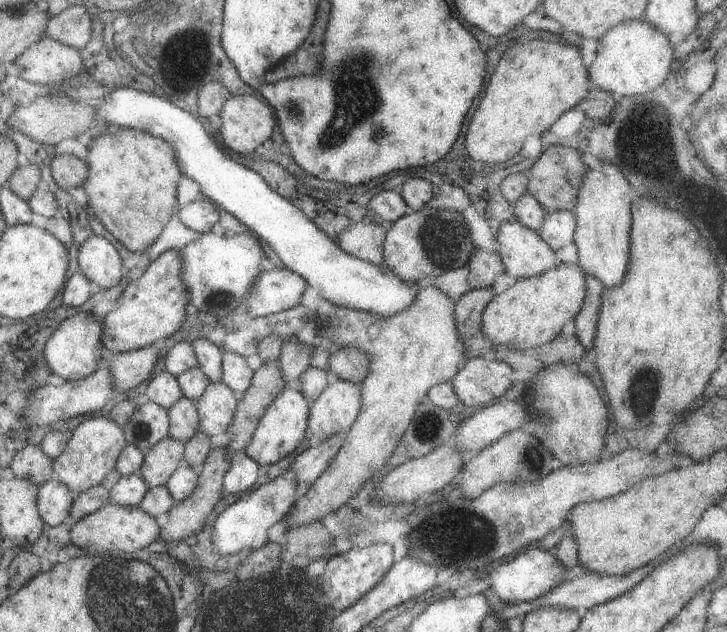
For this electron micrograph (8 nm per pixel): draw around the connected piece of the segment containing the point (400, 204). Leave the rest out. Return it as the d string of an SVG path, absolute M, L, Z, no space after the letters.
M385 189L370 198L365 204L365 219L369 223L392 223L407 211L400 193L396 189Z

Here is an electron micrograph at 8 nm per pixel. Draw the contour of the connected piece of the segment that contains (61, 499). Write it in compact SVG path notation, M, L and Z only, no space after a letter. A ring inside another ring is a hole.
M51 478L37 487L35 506L39 518L47 527L59 526L69 516L69 507L73 502L74 494Z

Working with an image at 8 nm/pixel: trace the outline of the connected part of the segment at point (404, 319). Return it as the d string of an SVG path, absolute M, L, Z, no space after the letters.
M428 286L418 289L413 304L407 306L405 310L389 316L377 316L371 312L341 308L341 306L335 306L325 301L321 301L316 307L314 346L325 346L329 355L343 346L361 350L363 354L367 354L369 370L363 380L357 383L359 392L361 392L361 406L355 420L343 432L341 446L333 460L329 462L329 466L310 485L304 487L299 498L281 520L286 529L318 521L321 516L327 516L330 512L337 510L339 506L343 506L349 498L353 498L357 494L357 491L364 491L366 489L365 481L372 478L374 473L381 472L383 464L393 454L395 446L413 420L415 409L424 400L427 391L435 384L449 381L463 366L466 359L465 348L463 345L459 345L459 336L457 336L455 322L453 322L453 306L454 300L451 300L449 296L443 296L441 290Z

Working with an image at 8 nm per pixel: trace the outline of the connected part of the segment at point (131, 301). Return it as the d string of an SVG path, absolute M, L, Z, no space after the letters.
M177 248L163 250L139 278L125 285L116 298L117 308L101 318L101 346L104 350L115 354L137 350L173 334L183 324L189 294L181 282L181 260L177 252Z

